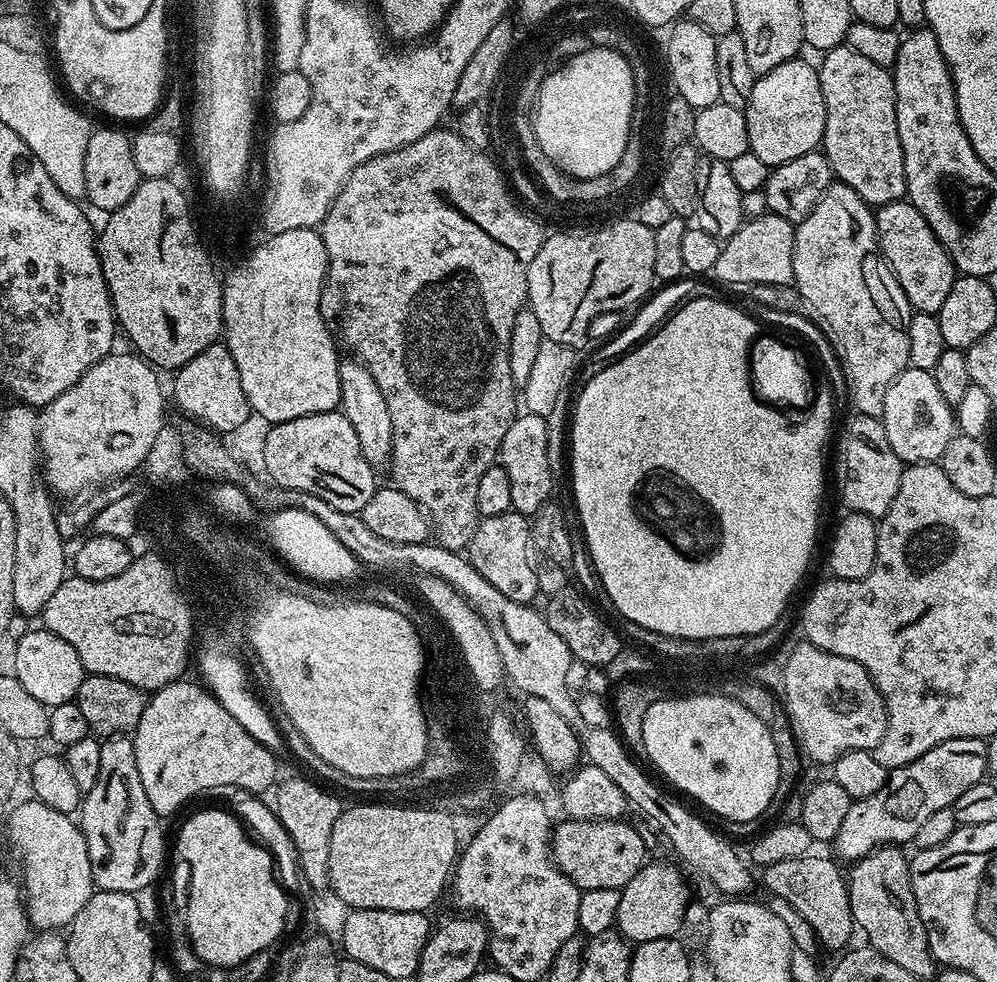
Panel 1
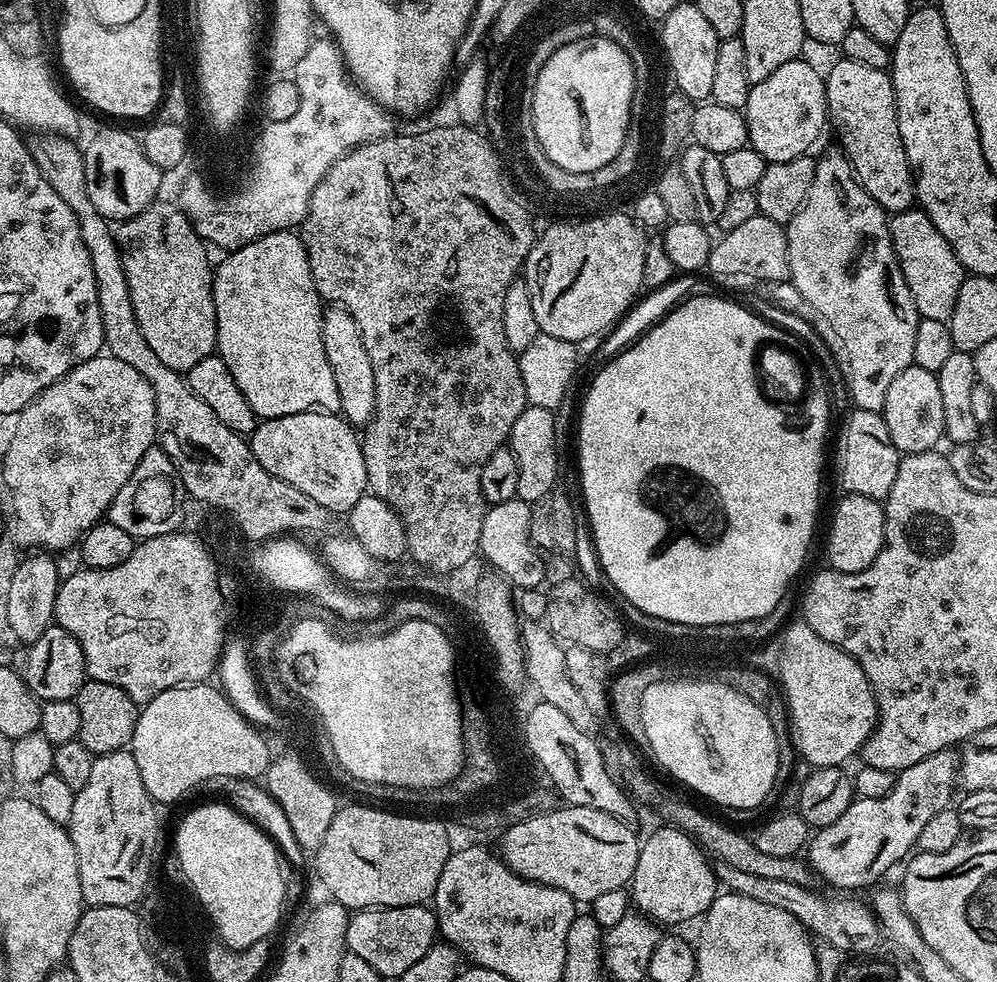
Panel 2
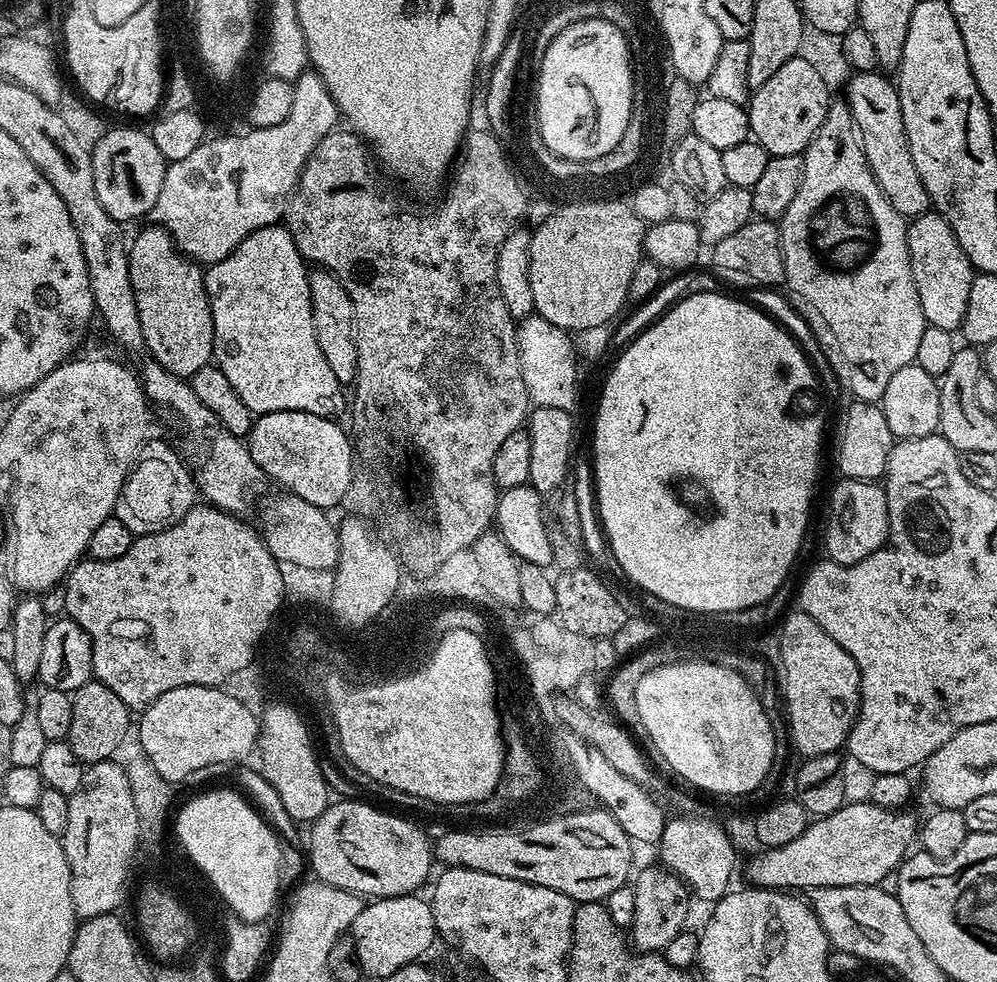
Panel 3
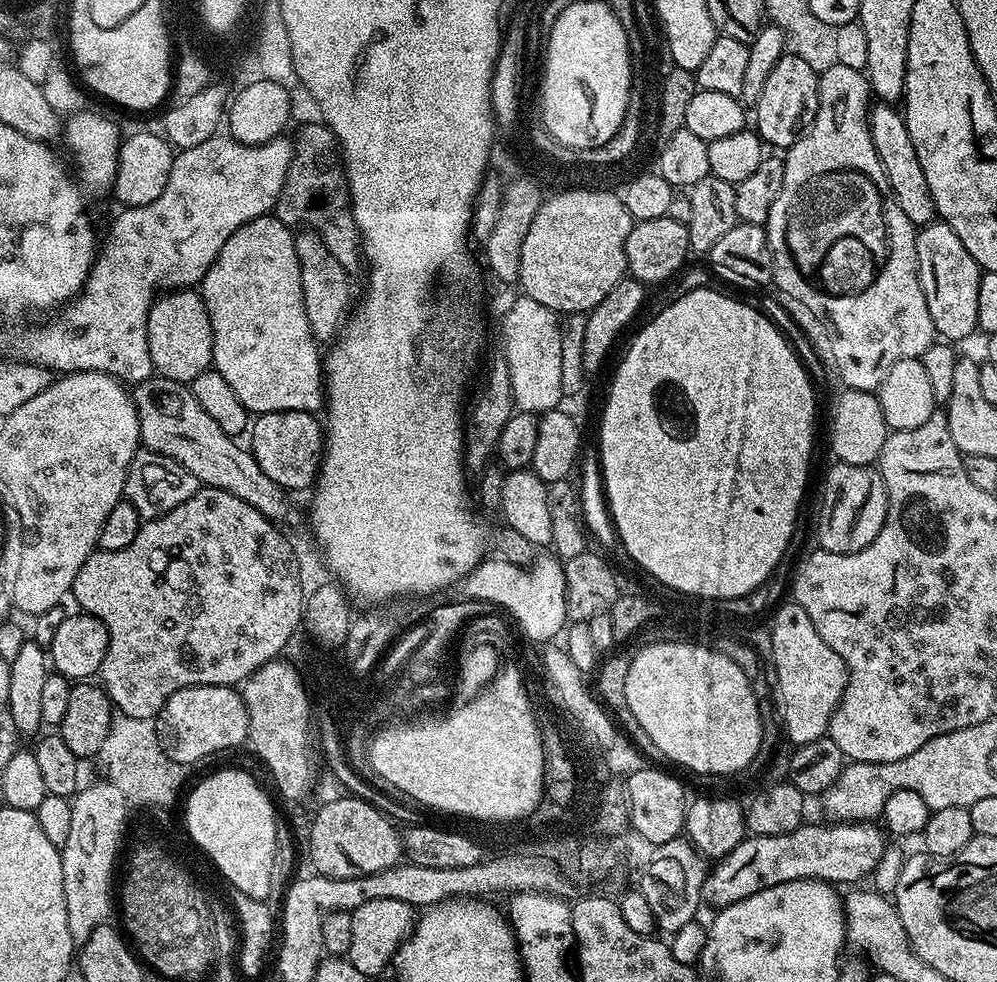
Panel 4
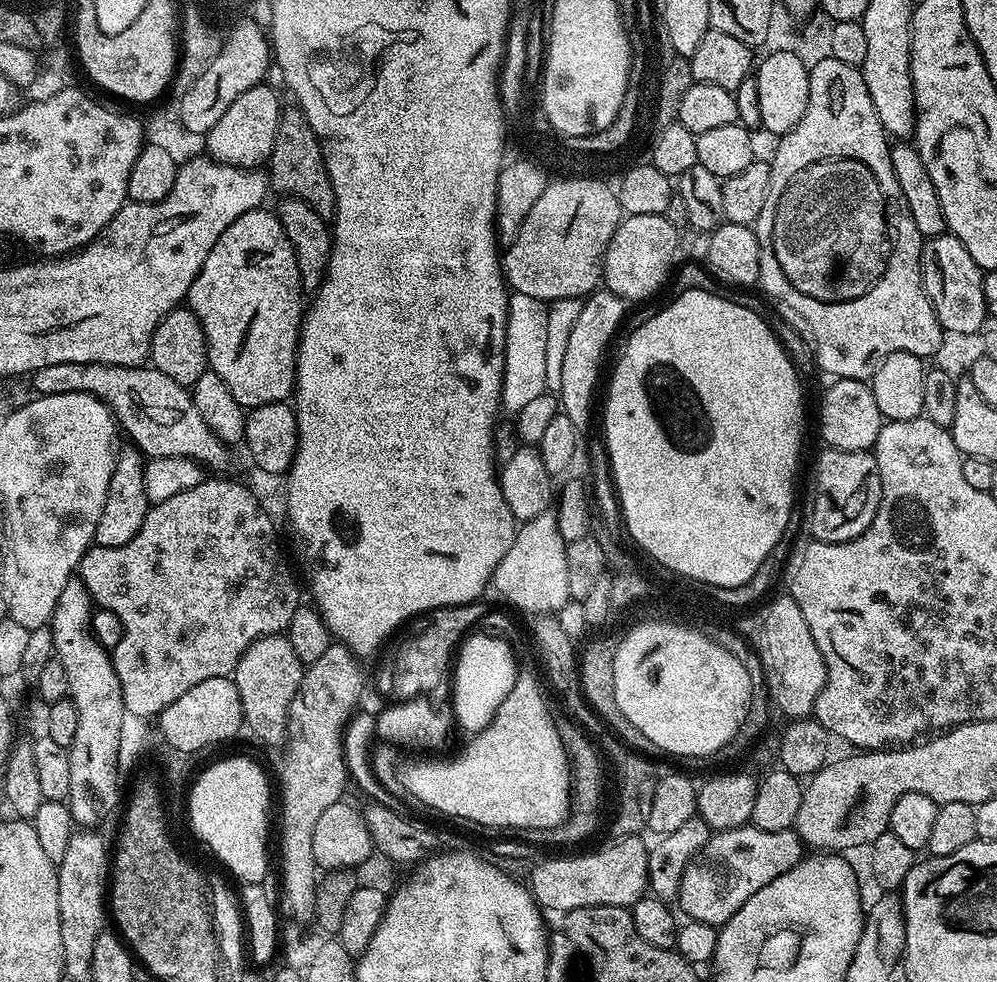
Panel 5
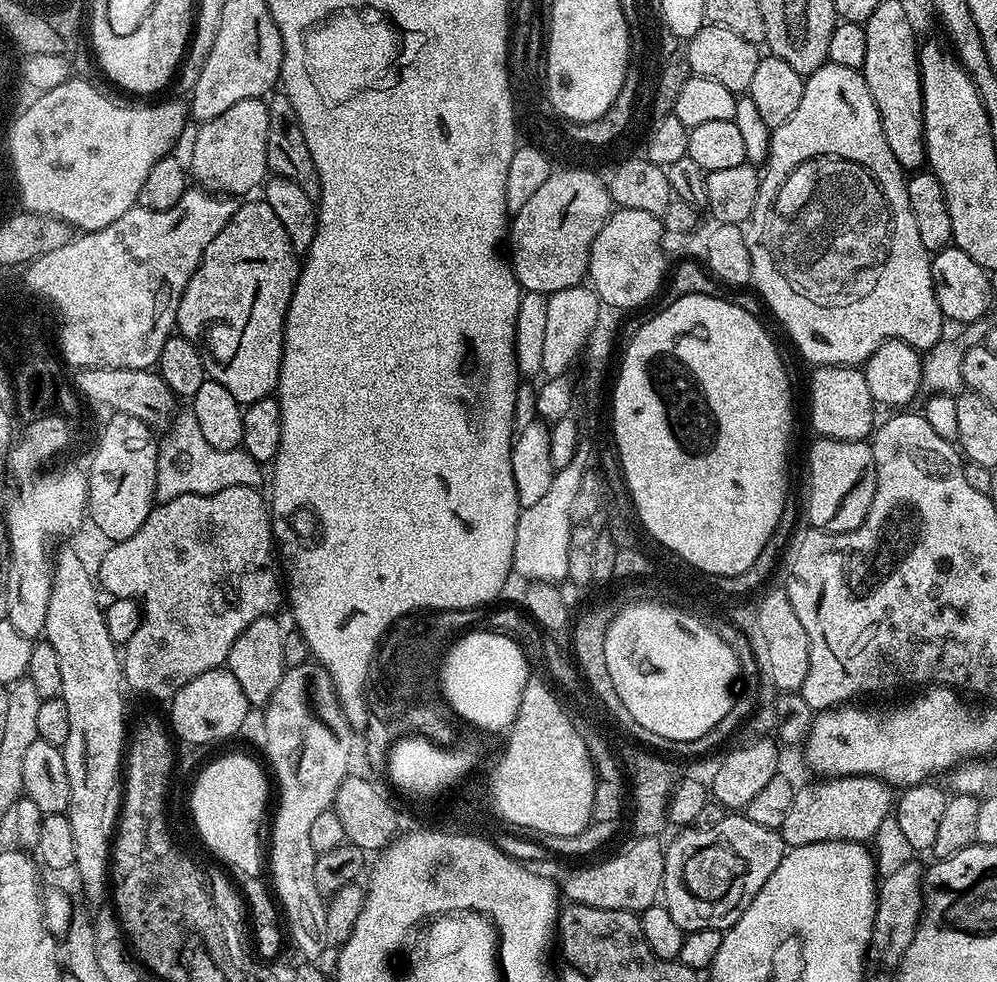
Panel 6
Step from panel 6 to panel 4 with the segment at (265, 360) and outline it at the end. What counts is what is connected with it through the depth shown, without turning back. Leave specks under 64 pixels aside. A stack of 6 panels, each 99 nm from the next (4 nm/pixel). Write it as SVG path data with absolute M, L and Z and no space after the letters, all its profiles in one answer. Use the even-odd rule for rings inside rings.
M275 214L259 216L250 222L246 222L230 238L226 238L226 246L214 258L210 270L202 281L202 295L204 305L210 314L210 326L214 334L214 350L212 351L212 362L215 371L226 378L226 382L234 389L234 394L238 394L238 402L246 406L249 413L259 414L261 412L311 412L319 413L325 407L326 393L324 390L324 373L322 371L322 352L319 352L318 342L312 337L310 322L306 322L306 306L302 302L302 278L300 277L300 267L298 266L298 254L294 250L296 237L293 229L282 223Z

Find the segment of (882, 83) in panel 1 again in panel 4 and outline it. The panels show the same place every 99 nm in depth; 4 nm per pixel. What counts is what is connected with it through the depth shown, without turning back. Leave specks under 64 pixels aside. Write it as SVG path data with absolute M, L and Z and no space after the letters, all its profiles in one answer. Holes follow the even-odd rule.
M873 103L868 113L868 129L874 150L878 150L882 170L886 170L886 182L890 182L890 190L894 190L894 198L898 198L898 206L902 206L906 218L917 226L933 223L937 219L934 198L918 162L918 150L914 150L914 142L910 142L910 130L906 130L903 115L891 104Z

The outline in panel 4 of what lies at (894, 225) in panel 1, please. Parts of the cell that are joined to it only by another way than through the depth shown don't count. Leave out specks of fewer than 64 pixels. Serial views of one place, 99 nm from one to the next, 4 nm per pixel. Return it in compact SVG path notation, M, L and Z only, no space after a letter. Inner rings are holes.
M933 222L923 225L916 234L916 249L918 250L918 278L922 282L922 294L926 294L926 310L930 310L930 322L934 322L937 337L948 342L964 340L971 332L978 329L978 282L981 268L974 258L970 258L970 250L962 246L958 234L950 230L943 222Z

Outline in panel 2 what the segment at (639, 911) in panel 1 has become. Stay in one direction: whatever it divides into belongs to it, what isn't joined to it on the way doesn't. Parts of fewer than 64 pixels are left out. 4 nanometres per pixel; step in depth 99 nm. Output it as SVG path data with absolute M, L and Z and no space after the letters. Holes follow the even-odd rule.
M663 826L643 837L638 866L630 885L630 900L643 915L661 926L684 924L703 917L718 895L718 876L708 865L704 848L689 833L675 826Z

